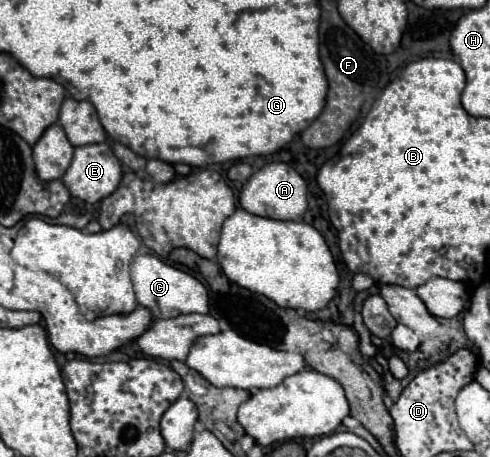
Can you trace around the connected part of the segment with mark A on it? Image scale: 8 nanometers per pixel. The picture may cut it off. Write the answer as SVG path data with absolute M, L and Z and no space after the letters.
M271 163L271 165L261 167L255 175L249 177L249 181L245 183L239 195L239 203L245 211L259 217L295 221L295 219L301 219L307 209L307 183L287 163Z

